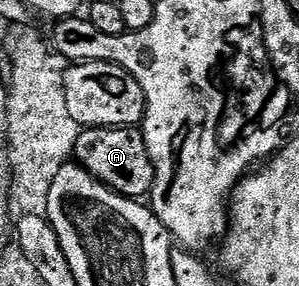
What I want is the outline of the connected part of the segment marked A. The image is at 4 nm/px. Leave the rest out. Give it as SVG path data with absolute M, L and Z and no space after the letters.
M82 128L73 148L73 157L95 179L99 179L108 189L121 193L124 197L141 199L153 192L155 167L145 146L145 134L140 128L86 129Z

